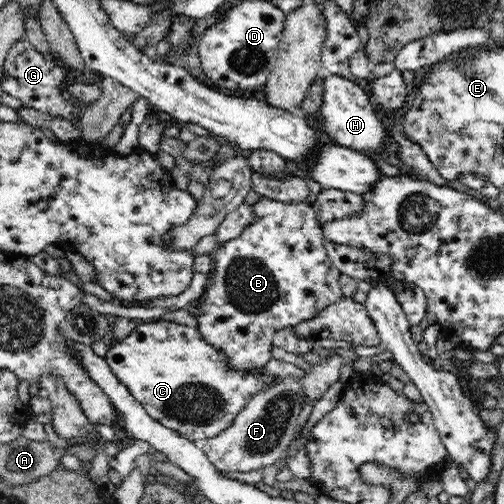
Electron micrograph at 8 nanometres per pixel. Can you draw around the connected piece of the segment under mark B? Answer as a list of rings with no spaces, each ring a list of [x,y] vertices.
[[[262,197],[258,202],[253,204],[253,206],[256,220],[254,220],[244,232],[241,232],[233,239],[223,242],[222,246],[216,249],[212,254],[214,272],[213,284],[206,292],[202,307],[196,312],[196,327],[199,329],[199,333],[203,336],[204,340],[208,341],[208,344],[216,344],[216,348],[220,348],[219,351],[223,352],[224,356],[228,356],[227,363],[232,364],[232,368],[263,368],[264,365],[273,358],[270,354],[270,350],[272,350],[274,334],[276,334],[280,328],[291,328],[303,320],[311,319],[314,315],[320,314],[327,306],[343,298],[339,284],[341,272],[334,266],[332,259],[328,256],[324,239],[322,239],[323,233],[321,232],[321,228],[319,228],[316,212],[313,210],[311,201],[308,200],[306,203],[289,203]]]

